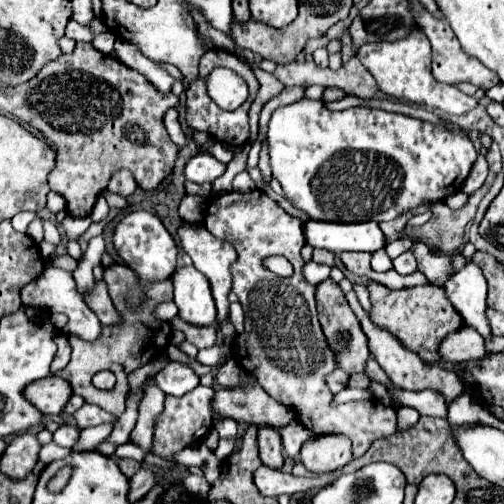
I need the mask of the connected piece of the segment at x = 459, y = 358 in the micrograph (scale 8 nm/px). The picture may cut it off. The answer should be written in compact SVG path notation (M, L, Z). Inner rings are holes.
M464 326L464 330L450 334L450 338L446 338L446 342L442 342L440 354L444 360L454 362L454 364L482 360L482 358L490 356L490 352L484 346L484 338L474 334L468 326Z

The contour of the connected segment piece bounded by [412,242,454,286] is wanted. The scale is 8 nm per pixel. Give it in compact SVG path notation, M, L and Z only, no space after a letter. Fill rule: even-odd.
M414 242L412 254L418 260L418 270L426 274L426 278L434 284L444 286L444 282L454 274L452 272L452 258L450 256L436 256L424 242Z

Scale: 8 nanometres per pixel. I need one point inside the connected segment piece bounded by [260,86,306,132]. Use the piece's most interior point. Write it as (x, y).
(290, 95)

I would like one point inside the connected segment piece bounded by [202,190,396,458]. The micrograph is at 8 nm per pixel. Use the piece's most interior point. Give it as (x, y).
(283, 344)

